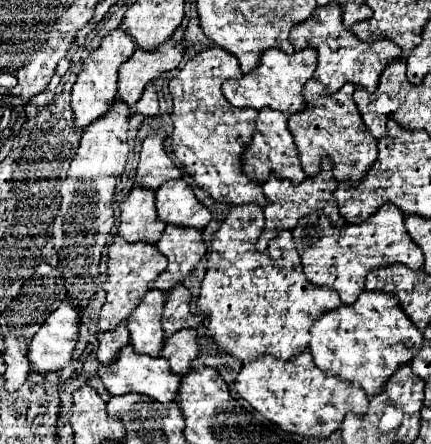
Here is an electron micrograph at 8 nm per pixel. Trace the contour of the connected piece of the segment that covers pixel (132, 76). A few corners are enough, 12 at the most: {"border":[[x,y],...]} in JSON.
{"border":[[185,45],[137,49],[119,69],[119,99],[133,109],[149,81],[179,67]]}

